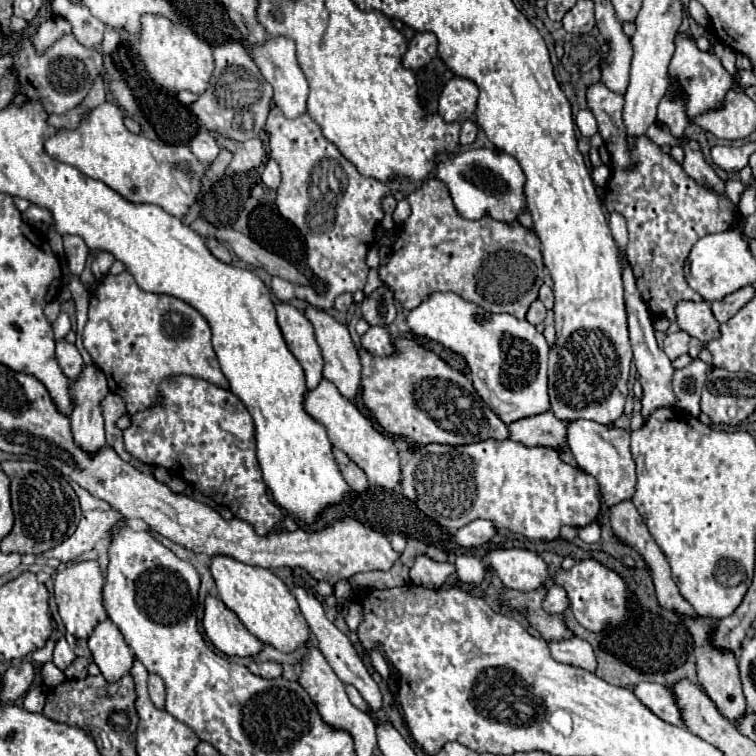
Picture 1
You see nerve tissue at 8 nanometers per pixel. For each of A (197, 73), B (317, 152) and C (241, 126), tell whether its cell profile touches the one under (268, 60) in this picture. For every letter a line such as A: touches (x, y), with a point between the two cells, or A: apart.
A: apart
B: touches (283, 113)
C: touches (261, 73)

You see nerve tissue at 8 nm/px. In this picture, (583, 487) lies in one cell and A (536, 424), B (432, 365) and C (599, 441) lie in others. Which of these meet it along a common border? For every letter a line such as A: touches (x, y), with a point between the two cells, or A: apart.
A: touches (534, 445)
B: touches (464, 443)
C: touches (597, 483)

